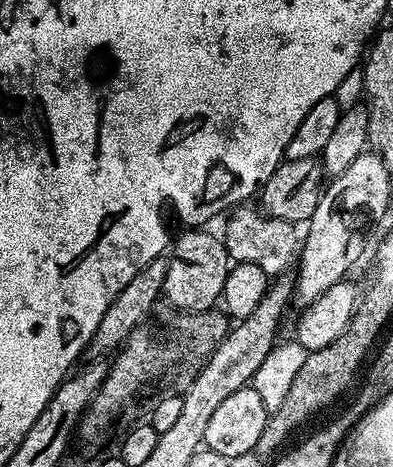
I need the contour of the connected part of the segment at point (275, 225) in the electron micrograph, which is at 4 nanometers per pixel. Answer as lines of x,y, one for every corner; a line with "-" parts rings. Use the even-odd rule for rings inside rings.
248,203
237,205
227,214
228,222
224,225
224,233
222,232
226,251
233,262
258,263
258,267
266,271
268,278
279,278
297,264
302,248
301,234
296,234
297,226
286,219
270,217
259,208
251,209
250,206

